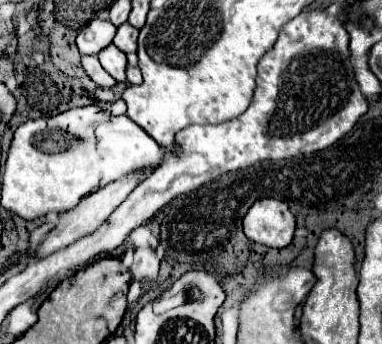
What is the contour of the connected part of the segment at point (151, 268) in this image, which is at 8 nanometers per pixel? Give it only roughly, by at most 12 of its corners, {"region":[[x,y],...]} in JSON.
{"region":[[137,247],[133,281],[155,281],[159,257],[153,247]]}

